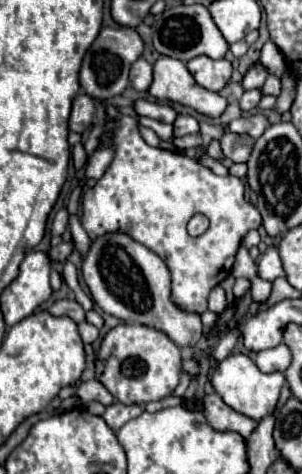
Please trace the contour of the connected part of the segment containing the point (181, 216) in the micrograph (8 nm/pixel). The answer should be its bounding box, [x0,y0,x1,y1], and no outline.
[81,105,261,314]

